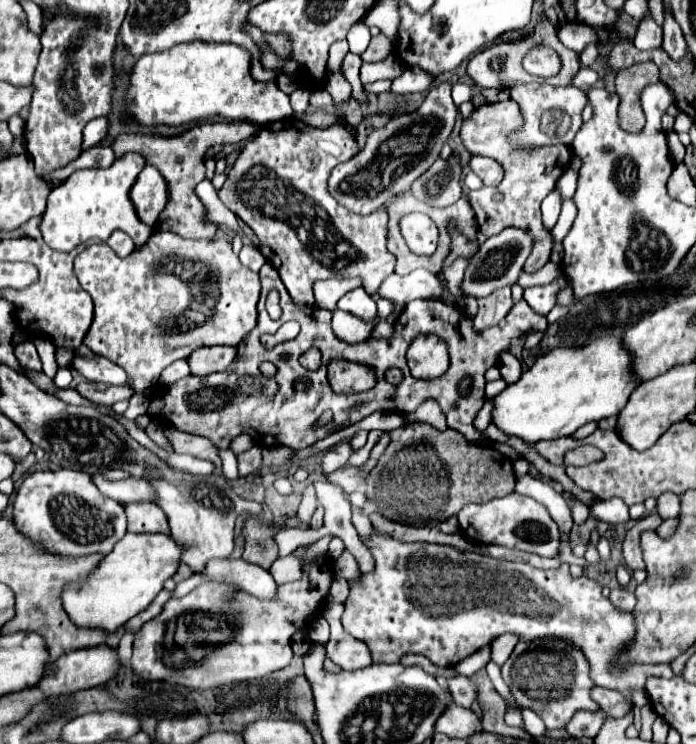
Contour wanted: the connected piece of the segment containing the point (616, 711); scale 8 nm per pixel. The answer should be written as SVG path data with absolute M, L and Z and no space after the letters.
M595 687L593 693L591 693L591 697L611 717L621 717L621 715L625 715L629 711L629 703L617 691L609 691L609 689L603 689L603 687Z

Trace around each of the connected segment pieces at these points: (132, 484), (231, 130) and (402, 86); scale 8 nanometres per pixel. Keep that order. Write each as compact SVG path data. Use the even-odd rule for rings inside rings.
M97 475L93 477L93 481L105 497L111 497L121 505L129 505L137 501L153 503L153 489L149 489L151 485L149 477L127 477L123 481L107 481L101 475Z
M203 123L197 125L183 135L177 137L145 137L145 135L119 135L113 141L113 151L117 157L121 157L127 151L137 151L145 153L147 163L155 165L167 181L169 187L169 205L165 207L163 219L161 219L161 231L173 231L181 237L190 239L213 239L219 225L205 225L205 215L203 215L203 203L195 195L195 185L203 179L201 169L203 167L203 157L211 147L217 143L241 143L249 137L253 137L255 129L249 123Z
M407 67L399 77L393 79L391 83L391 91L395 95L407 95L407 93L417 93L417 91L425 91L431 85L433 79L427 79L427 75L423 75L421 69L415 67Z

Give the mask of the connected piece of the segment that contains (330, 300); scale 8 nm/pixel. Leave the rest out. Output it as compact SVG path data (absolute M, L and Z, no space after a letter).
M329 279L329 281L317 281L313 283L313 295L319 307L327 309L337 309L337 301L345 295L345 291L359 287L359 279Z

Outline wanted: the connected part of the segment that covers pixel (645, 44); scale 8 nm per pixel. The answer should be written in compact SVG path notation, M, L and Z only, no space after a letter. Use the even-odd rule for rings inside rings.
M649 11L639 21L639 27L637 27L637 33L635 33L633 43L635 43L635 47L639 51L647 51L647 49L661 47L661 27L655 23L655 19L651 17Z

